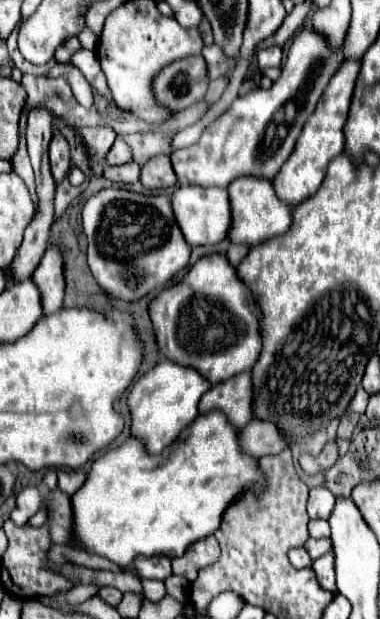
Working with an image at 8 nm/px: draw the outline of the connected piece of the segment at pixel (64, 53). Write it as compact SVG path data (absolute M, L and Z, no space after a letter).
M72 38L72 40L66 40L58 50L56 50L56 62L68 62L72 56L74 56L74 52L76 50L80 50L80 40L78 38Z

